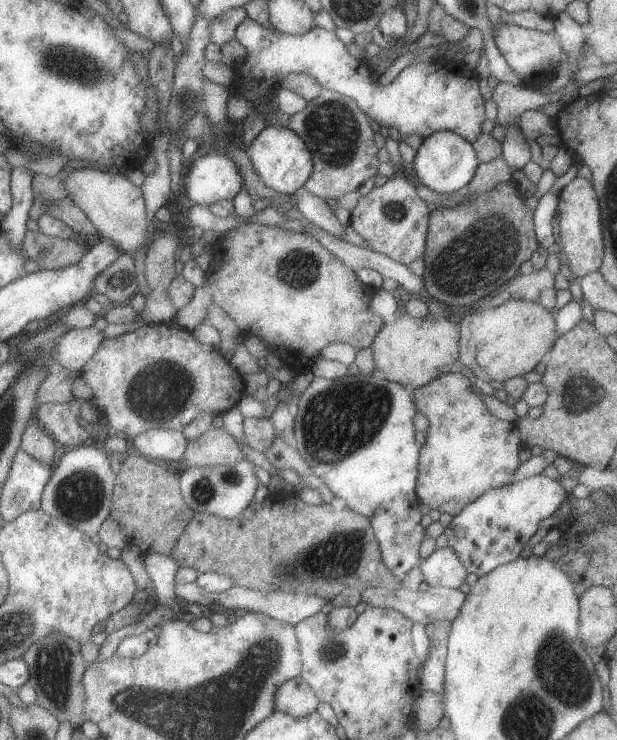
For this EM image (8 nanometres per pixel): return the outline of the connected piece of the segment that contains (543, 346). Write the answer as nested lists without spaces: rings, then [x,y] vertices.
[[[509,300],[488,310],[483,309],[478,312],[458,314],[459,360],[482,382],[508,382],[514,377],[524,377],[528,372],[532,372],[541,360],[547,358],[550,350],[552,350],[553,344],[558,338],[555,316],[556,314],[552,310],[546,309],[541,303],[526,302],[525,300]]]

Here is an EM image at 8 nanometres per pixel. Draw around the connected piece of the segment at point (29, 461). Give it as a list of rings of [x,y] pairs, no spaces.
[[[20,449],[2,494],[2,512],[8,523],[31,509],[43,508],[44,495],[54,473],[50,465]]]

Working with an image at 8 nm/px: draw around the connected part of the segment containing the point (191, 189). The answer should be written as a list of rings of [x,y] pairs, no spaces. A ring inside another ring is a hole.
[[[218,152],[199,157],[184,175],[183,186],[189,198],[202,205],[215,205],[222,200],[235,200],[246,184],[240,166]]]

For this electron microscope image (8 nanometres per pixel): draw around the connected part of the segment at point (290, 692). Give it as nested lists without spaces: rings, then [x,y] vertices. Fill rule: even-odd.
[[[302,675],[281,686],[277,694],[277,710],[298,718],[314,714],[320,702],[318,693]]]

